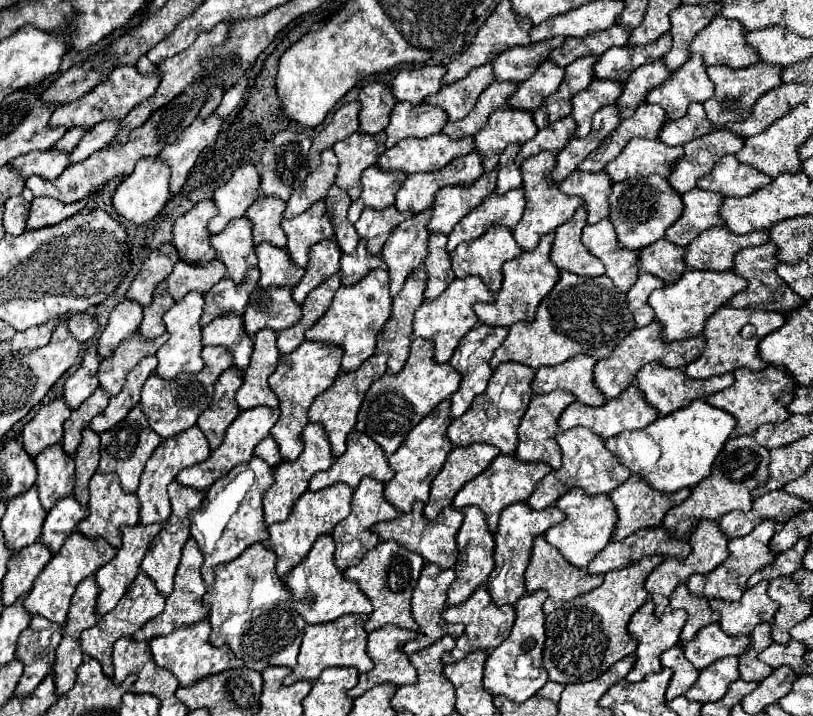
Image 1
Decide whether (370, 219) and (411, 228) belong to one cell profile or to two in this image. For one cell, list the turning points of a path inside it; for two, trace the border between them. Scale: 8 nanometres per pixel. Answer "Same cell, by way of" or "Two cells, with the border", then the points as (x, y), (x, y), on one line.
Two cells, with the border (381, 255), (383, 246), (391, 237), (392, 231), (396, 230), (398, 225), (401, 225), (406, 219), (412, 218), (415, 214)

